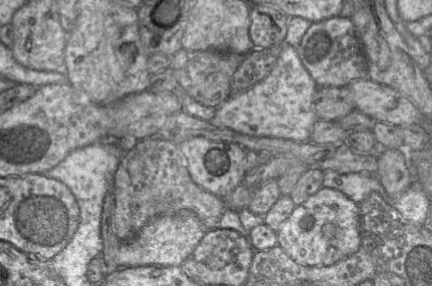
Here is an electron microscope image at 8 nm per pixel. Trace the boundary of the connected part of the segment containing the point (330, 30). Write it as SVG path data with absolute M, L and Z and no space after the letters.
M337 16L313 23L297 52L318 87L347 87L358 79L368 78L367 59L351 18Z

